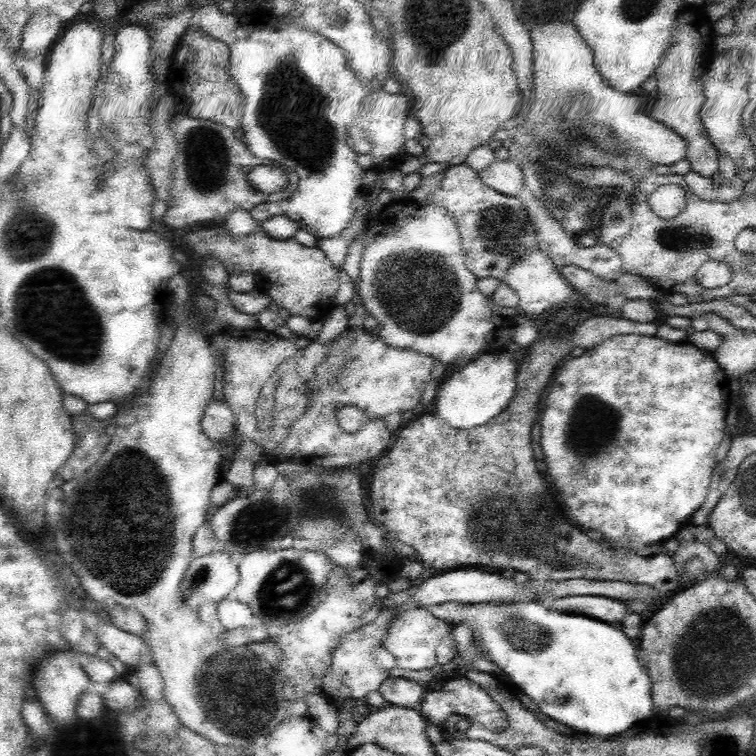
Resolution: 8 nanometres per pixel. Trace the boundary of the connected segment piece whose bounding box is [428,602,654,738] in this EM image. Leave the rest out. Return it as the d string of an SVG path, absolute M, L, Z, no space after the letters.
M526 602L516 606L492 606L492 604L432 604L428 610L438 620L446 620L452 626L466 622L472 632L480 632L484 648L492 662L496 662L504 674L512 678L518 690L528 694L538 708L558 720L560 724L576 730L586 730L592 736L614 736L634 728L634 724L648 720L654 714L652 678L646 672L644 656L636 642L632 642L618 624L606 624L596 618L578 616L570 612L558 612L552 606L538 602Z

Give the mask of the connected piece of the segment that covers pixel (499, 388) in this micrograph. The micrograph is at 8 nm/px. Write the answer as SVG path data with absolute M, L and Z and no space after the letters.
M508 350L482 352L474 360L458 368L458 372L454 372L448 380L438 384L434 410L452 428L460 430L478 428L488 420L494 420L494 416L498 416L502 410L508 408L518 388L516 380L518 380L518 362Z

